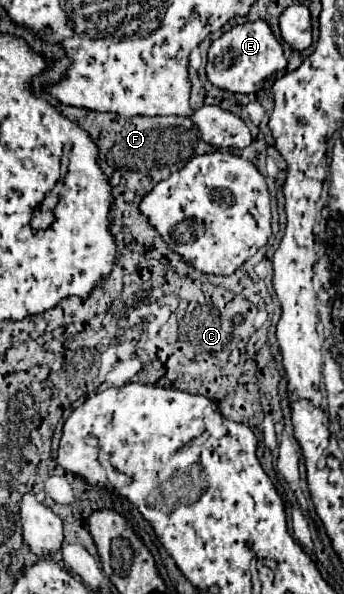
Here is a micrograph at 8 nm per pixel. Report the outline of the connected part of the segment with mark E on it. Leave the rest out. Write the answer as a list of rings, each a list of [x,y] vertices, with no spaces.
[[[256,19],[232,27],[210,45],[206,75],[220,89],[232,93],[254,93],[260,89],[258,83],[284,69],[286,69],[286,57],[282,51],[282,43],[274,37],[270,25],[264,19]]]

